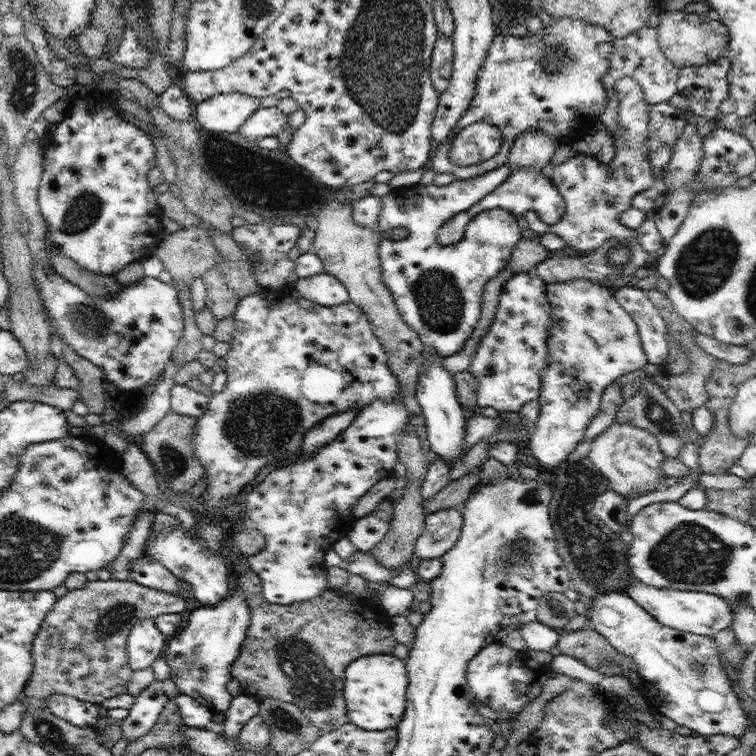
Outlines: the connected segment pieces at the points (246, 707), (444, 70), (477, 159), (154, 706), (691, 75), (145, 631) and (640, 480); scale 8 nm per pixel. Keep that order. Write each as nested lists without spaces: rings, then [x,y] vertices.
[[[242,694],[232,697],[232,702],[224,721],[222,735],[226,739],[238,737],[242,728],[250,718],[259,714],[259,700],[249,694]]]
[[[438,36],[432,51],[429,68],[431,82],[438,96],[442,95],[449,86],[453,67],[453,42],[450,37]]]
[[[474,122],[452,136],[450,161],[462,166],[484,162],[498,153],[502,143],[502,131],[498,125]]]
[[[174,676],[166,678],[164,682],[155,680],[149,688],[142,690],[141,694],[135,697],[128,716],[120,722],[121,738],[126,738],[130,743],[148,734],[152,725],[156,724],[166,702],[174,700],[176,695],[180,695],[180,690],[176,686]]]
[[[725,53],[714,62],[708,62],[708,65],[700,65],[694,67],[685,67],[680,69],[678,73],[678,93],[688,100],[688,109],[694,114],[704,116],[704,118],[714,119],[719,115],[718,108],[729,96],[729,84],[727,79],[728,70],[730,70],[731,62]]]
[[[155,619],[136,622],[128,635],[128,666],[133,671],[150,668],[166,649],[168,639],[156,627]]]
[[[614,422],[592,441],[589,458],[592,464],[602,472],[602,476],[608,480],[610,489],[618,492],[628,501],[654,491],[666,478],[666,473],[661,467],[666,456],[660,450],[658,440],[646,430],[632,424]]]

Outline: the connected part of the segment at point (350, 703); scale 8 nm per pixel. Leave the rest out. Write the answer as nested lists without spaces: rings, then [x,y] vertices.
[[[369,654],[351,662],[344,674],[344,700],[349,722],[367,731],[396,728],[406,711],[409,680],[405,661],[393,654]]]

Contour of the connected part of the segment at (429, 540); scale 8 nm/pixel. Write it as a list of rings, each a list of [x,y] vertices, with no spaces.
[[[458,508],[426,513],[422,534],[416,540],[414,555],[421,560],[440,559],[460,538],[463,516]]]

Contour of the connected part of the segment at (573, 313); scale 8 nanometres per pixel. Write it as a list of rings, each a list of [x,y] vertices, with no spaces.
[[[586,278],[552,280],[545,283],[545,294],[551,307],[551,322],[546,337],[547,358],[542,369],[540,385],[540,415],[534,433],[529,436],[529,447],[545,470],[553,470],[566,460],[566,457],[576,449],[576,445],[584,439],[587,427],[598,415],[604,389],[616,378],[645,368],[648,360],[641,346],[637,325],[617,302],[616,293],[609,285]]]

